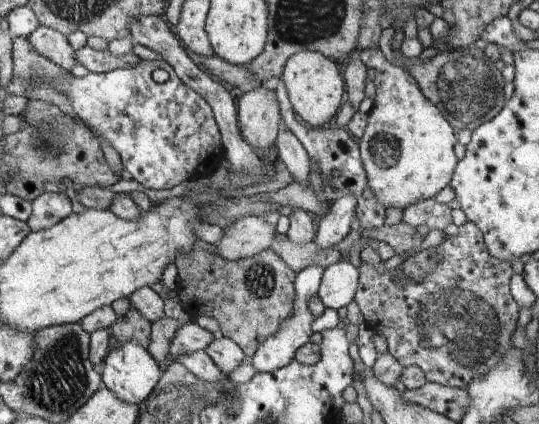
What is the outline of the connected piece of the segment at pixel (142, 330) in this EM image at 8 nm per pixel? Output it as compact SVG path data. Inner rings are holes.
M131 306L128 314L117 316L114 324L110 326L109 350L116 350L125 342L136 342L142 348L150 346L151 322L146 320L135 307Z

